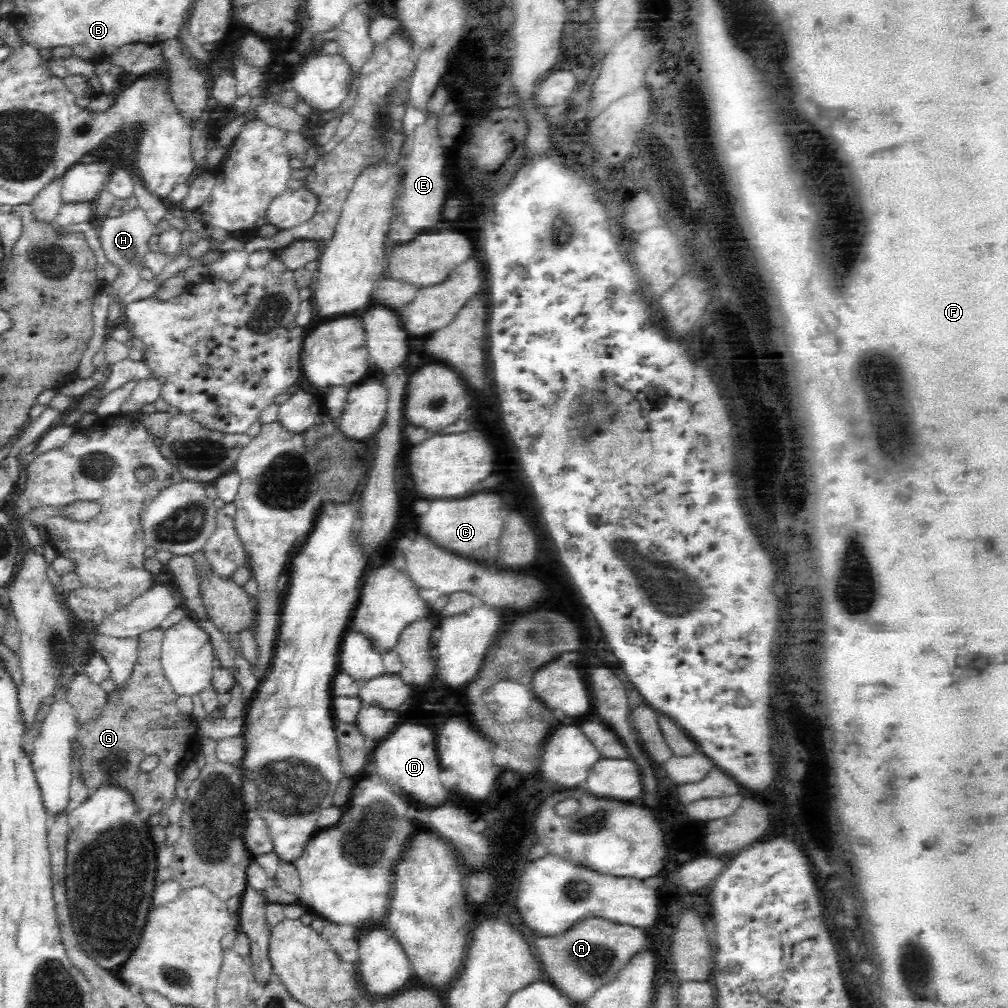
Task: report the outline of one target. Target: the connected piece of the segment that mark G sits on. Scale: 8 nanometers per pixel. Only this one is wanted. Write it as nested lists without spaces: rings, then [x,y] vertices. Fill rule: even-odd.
[[[159,628],[146,631],[138,636],[137,662],[132,674],[123,682],[121,687],[116,686],[113,692],[106,695],[106,702],[96,718],[89,718],[81,724],[77,736],[77,763],[79,777],[88,787],[90,794],[102,786],[119,786],[123,788],[134,801],[138,811],[148,811],[155,815],[162,811],[176,795],[175,786],[178,774],[190,760],[194,760],[200,750],[200,736],[196,733],[197,727],[188,716],[177,709],[177,694],[171,689],[170,683],[164,675],[161,666],[161,644],[163,630]],[[156,754],[158,765],[149,772],[140,769],[140,762],[145,756]]]

